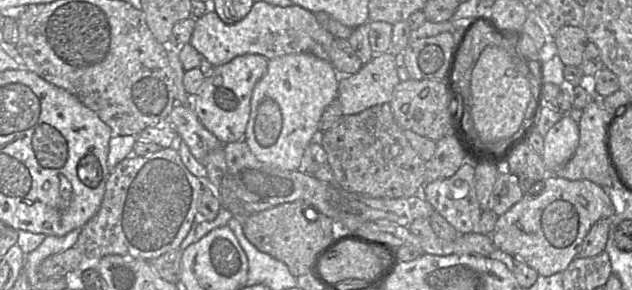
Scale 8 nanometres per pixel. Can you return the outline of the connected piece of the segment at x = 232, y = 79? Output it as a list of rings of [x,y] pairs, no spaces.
[[[261,55],[237,56],[220,66],[204,66],[207,75],[199,92],[190,95],[190,107],[201,123],[223,144],[244,141],[250,102],[256,83],[265,75],[268,59]]]

